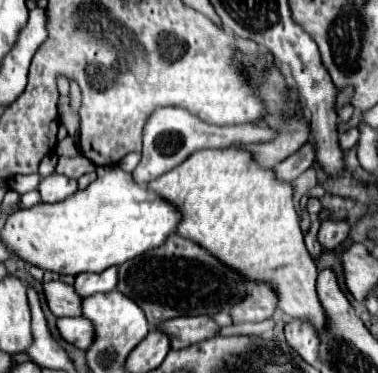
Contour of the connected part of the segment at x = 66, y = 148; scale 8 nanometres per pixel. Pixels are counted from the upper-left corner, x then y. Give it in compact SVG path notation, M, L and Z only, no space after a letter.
M72 136L64 138L62 142L58 142L58 146L56 146L56 152L58 152L58 154L66 154L66 156L72 156L72 154L76 154L76 152L78 152L76 140L74 140Z

